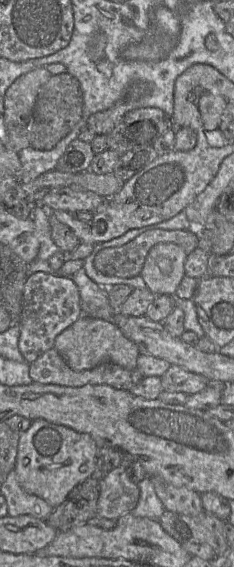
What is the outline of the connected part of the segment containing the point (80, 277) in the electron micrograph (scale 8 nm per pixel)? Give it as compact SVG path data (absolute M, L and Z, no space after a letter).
M83 267L71 278L79 289L82 315L112 322L117 311L111 307L106 289L93 282Z

